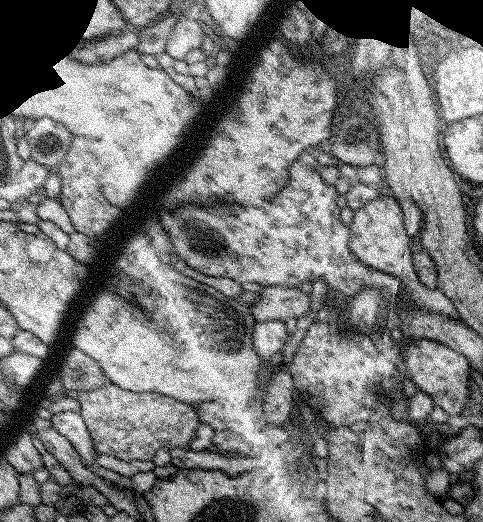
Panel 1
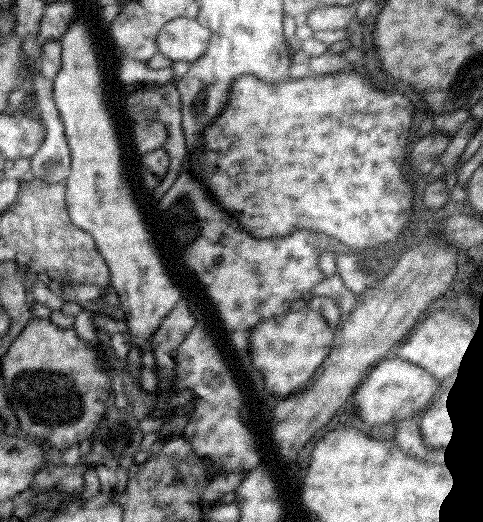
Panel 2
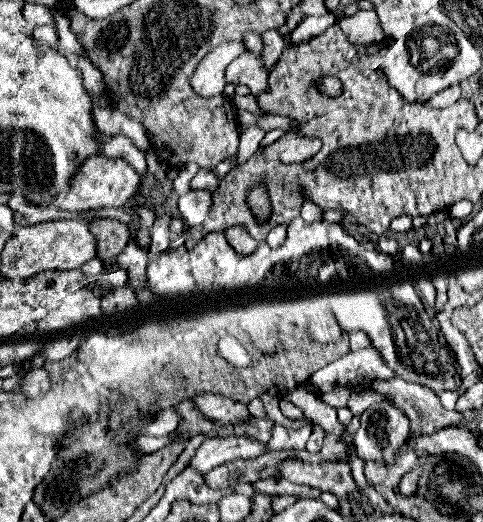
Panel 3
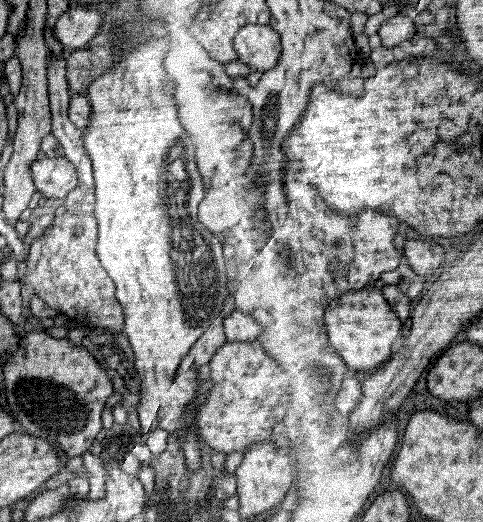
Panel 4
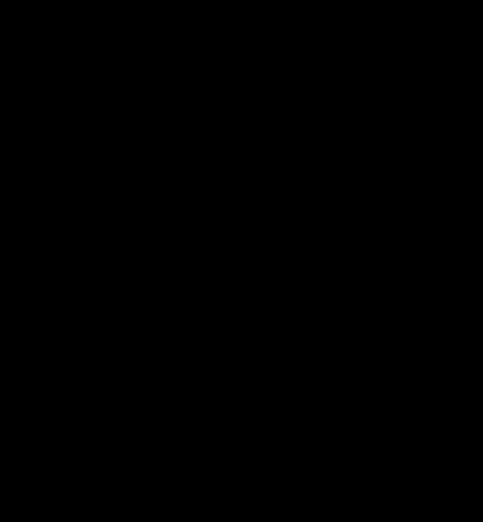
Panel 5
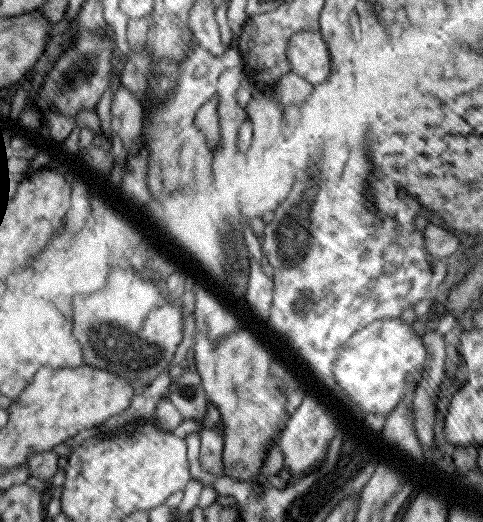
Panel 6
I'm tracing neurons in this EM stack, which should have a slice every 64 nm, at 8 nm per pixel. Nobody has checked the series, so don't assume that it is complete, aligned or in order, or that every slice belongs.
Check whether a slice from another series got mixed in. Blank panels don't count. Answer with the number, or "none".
3

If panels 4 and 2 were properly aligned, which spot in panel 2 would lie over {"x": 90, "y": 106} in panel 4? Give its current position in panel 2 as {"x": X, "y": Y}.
{"x": 68, "y": 62}

